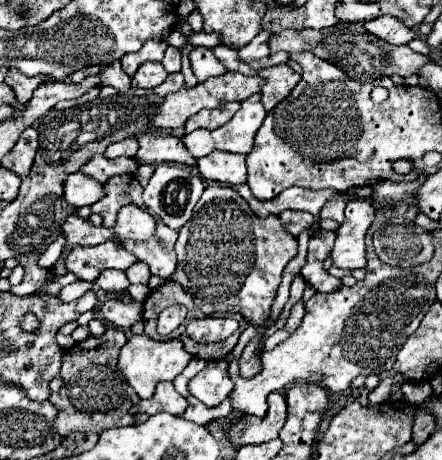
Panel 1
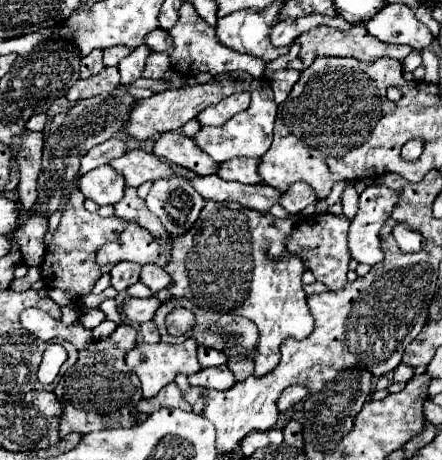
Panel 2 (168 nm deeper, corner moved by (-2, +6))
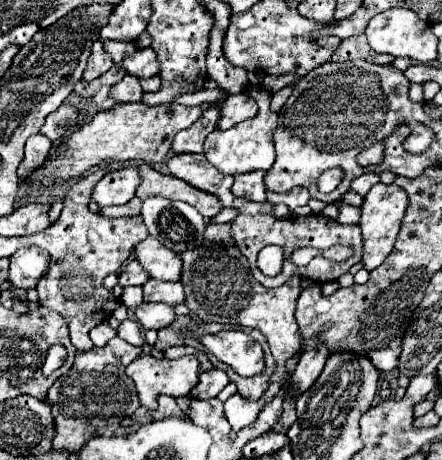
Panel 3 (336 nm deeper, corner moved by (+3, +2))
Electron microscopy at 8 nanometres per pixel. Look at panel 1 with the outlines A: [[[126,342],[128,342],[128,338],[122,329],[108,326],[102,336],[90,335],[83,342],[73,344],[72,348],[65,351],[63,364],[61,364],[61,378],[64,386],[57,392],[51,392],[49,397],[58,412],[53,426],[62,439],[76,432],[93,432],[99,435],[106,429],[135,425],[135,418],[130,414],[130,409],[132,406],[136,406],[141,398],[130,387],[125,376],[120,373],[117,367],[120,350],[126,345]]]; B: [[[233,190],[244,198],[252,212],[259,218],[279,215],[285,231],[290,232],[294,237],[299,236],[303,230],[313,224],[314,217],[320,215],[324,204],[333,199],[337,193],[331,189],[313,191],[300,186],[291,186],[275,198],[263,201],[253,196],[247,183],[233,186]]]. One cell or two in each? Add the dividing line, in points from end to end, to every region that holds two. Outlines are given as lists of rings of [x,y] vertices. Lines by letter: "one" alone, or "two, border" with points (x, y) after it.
A: one
B: two, border (279, 215), (289, 208), (309, 211), (314, 216)

